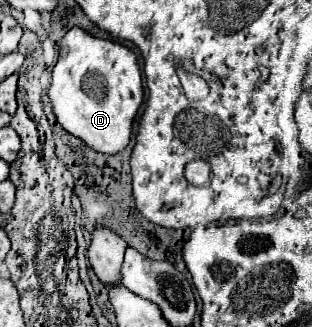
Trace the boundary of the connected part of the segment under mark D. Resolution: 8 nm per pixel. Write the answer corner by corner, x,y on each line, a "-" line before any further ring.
74,26
60,38
58,62
52,68
48,100
56,120
92,150
116,154
128,146
132,120
144,100
142,74
134,52
122,44
96,38

